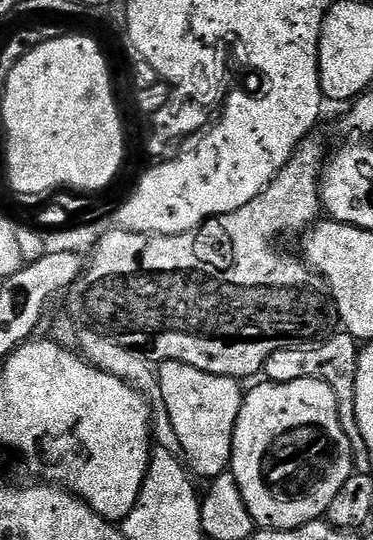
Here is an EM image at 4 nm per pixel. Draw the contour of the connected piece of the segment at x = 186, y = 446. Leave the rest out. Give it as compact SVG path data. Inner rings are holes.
M163 361L157 366L156 389L162 392L170 429L182 448L181 456L191 474L215 479L227 472L236 419L244 396L244 389L238 385L241 384L233 377L212 375L179 361Z

